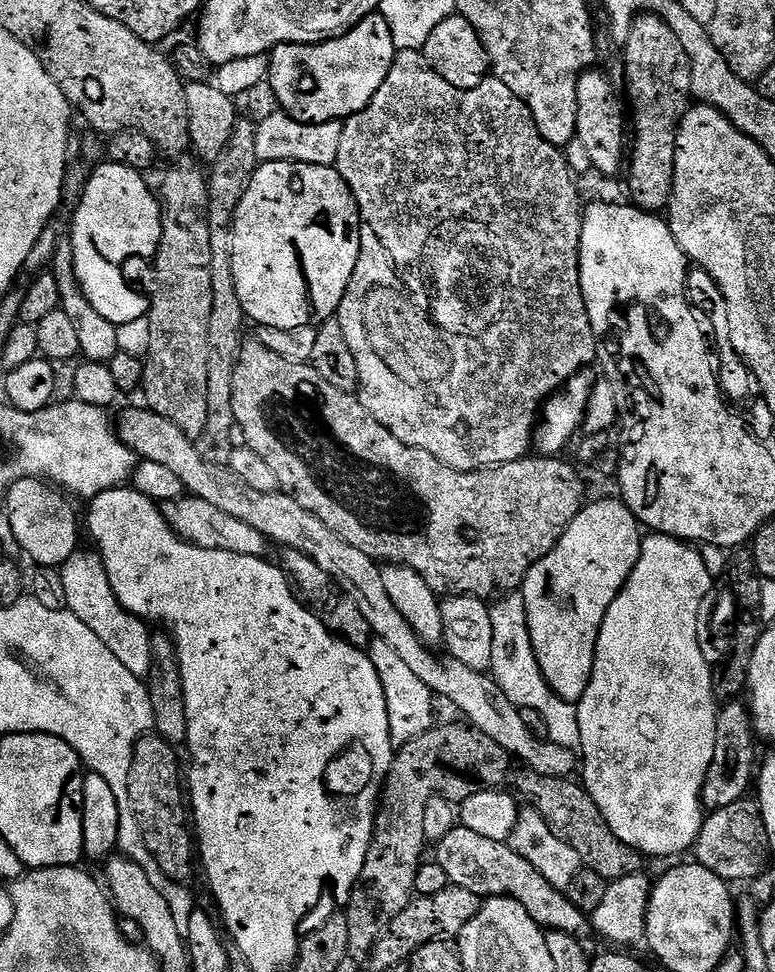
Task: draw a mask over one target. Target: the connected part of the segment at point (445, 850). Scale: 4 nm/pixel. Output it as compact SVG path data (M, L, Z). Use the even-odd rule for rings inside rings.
M458 826L450 830L446 838L435 841L434 848L435 863L446 870L449 885L470 890L481 898L509 896L545 930L565 932L577 938L593 935L589 913L578 910L578 906L574 906L561 889L550 886L550 882L546 882L546 878L542 878L542 874L538 874L522 854L512 849L511 843L494 842L494 838L482 838L482 834L474 834L474 830Z

